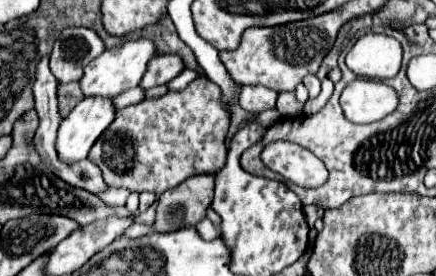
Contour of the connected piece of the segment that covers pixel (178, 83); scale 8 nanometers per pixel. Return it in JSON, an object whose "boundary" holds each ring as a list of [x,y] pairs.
{"boundary":[[[183,69],[183,73],[181,75],[177,75],[175,79],[171,79],[171,83],[167,83],[167,87],[171,89],[171,91],[179,91],[179,89],[185,89],[193,79],[197,77],[197,73],[195,71],[191,71],[191,69]]]}

